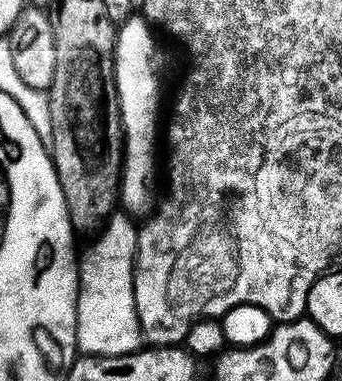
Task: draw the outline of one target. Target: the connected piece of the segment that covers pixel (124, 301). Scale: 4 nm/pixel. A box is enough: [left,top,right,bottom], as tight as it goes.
[75,210,142,356]

